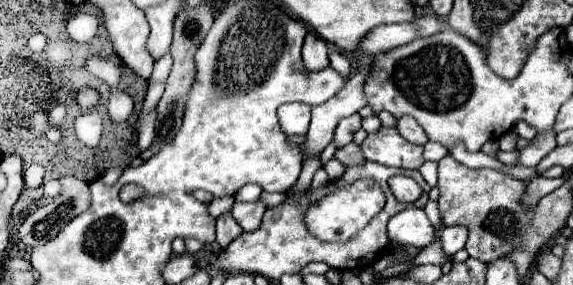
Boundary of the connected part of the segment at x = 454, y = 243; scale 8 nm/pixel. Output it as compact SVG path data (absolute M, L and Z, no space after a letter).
M443 227L441 231L441 243L443 243L443 251L447 255L455 255L459 249L463 249L467 241L467 229L465 227Z

